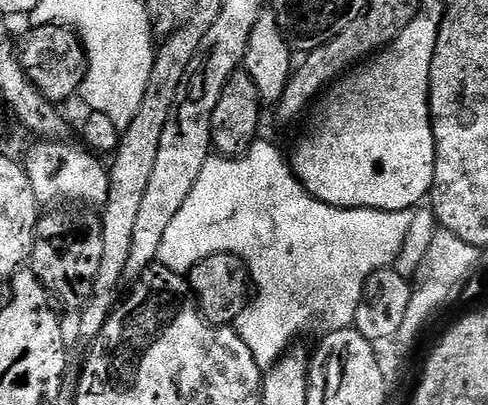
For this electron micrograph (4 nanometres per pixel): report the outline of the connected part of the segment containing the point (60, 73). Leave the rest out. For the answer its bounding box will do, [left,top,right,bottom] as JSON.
[18,23,88,105]

